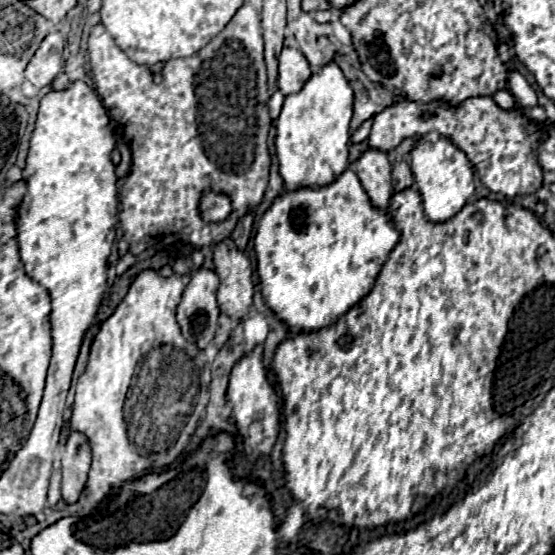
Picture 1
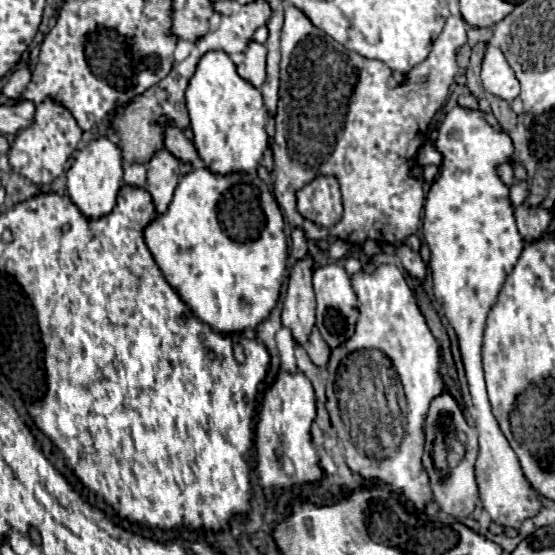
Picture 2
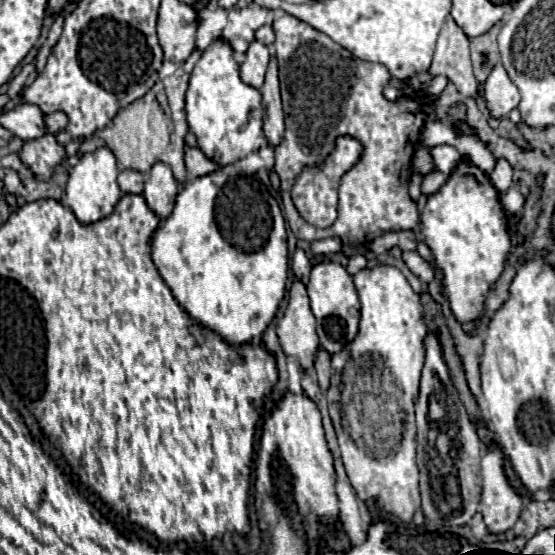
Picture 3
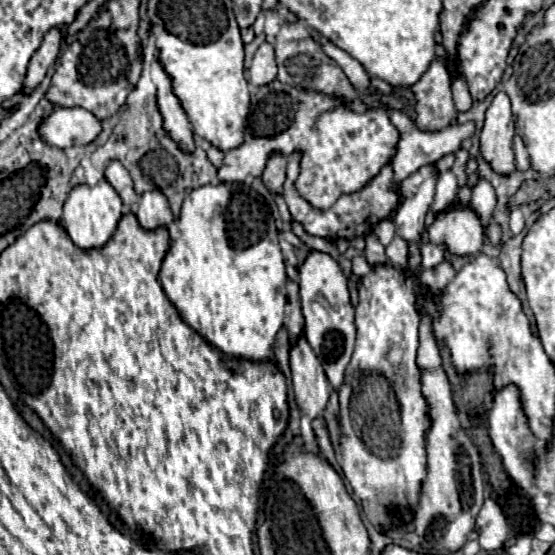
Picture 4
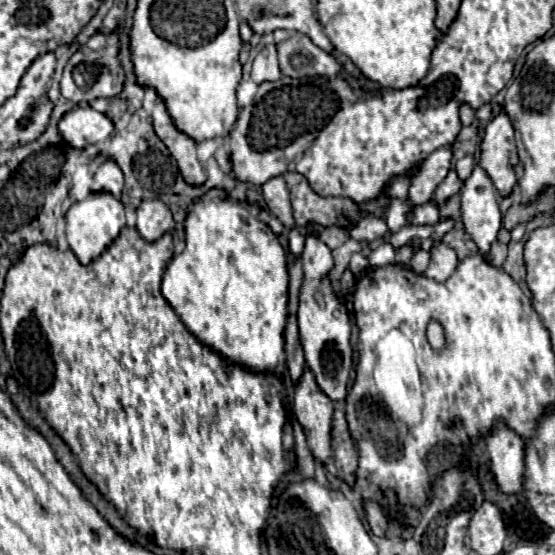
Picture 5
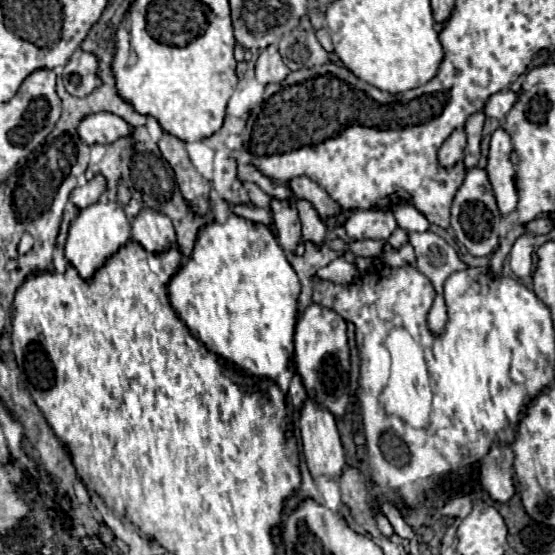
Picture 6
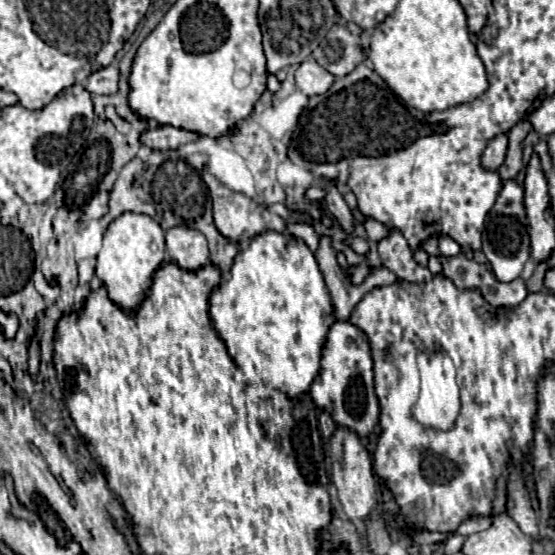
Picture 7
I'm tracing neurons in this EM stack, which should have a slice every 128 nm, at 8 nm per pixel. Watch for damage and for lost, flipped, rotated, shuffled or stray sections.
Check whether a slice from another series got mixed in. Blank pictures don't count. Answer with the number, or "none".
none

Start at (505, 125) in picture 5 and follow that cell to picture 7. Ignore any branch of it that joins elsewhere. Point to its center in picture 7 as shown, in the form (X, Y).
(544, 242)

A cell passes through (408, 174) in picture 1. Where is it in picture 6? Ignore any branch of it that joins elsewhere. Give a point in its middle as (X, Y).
(90, 194)

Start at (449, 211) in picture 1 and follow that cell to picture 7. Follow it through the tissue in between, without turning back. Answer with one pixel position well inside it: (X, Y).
(134, 246)

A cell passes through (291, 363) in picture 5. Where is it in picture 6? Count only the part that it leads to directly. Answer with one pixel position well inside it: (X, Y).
(298, 398)

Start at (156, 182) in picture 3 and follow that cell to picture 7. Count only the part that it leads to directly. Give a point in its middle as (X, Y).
(187, 248)

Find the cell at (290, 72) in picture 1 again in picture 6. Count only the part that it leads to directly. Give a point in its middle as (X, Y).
(270, 68)

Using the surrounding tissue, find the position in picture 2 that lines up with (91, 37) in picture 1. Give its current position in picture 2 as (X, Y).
(454, 38)

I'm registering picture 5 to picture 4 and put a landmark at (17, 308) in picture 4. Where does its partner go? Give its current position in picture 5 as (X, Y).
(17, 308)

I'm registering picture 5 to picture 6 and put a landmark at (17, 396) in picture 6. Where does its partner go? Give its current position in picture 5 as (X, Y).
(17, 396)

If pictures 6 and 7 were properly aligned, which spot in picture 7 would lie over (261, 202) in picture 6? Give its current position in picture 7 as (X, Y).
(293, 211)

